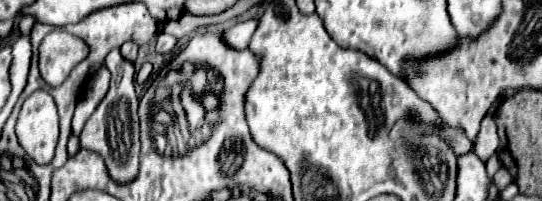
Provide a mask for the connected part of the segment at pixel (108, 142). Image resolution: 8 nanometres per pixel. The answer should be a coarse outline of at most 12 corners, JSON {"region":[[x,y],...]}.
{"region":[[113,49],[111,85],[79,143],[127,183],[139,169],[135,67]]}

